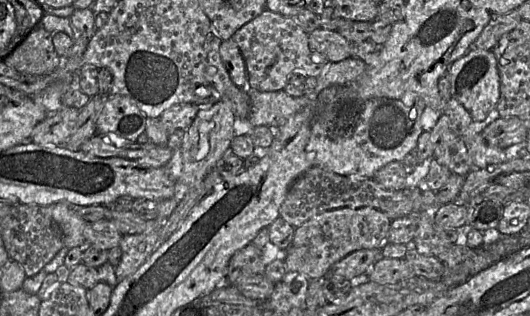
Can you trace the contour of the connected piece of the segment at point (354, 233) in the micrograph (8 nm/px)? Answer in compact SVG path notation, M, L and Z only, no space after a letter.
M345 207L318 214L296 228L292 243L283 254L286 268L310 280L325 277L334 263L353 251L381 249L387 241L390 223L387 214L373 207Z

